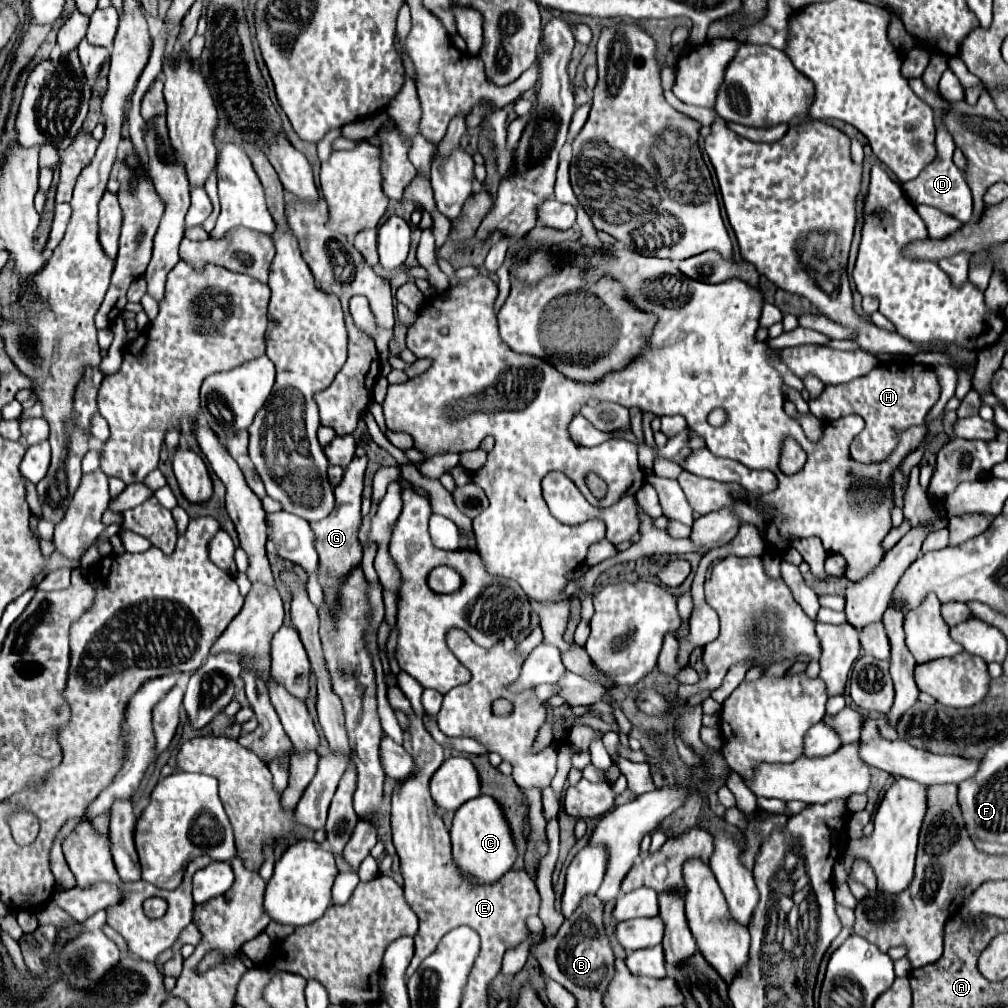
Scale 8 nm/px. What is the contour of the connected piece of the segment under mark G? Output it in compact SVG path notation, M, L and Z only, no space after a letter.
M367 456L353 458L347 466L341 484L335 488L335 508L333 512L319 522L311 522L311 530L315 534L315 550L321 560L319 568L319 582L321 586L341 584L343 576L361 562L361 546L357 540L357 532L361 526L361 492L363 492L363 474L367 468Z

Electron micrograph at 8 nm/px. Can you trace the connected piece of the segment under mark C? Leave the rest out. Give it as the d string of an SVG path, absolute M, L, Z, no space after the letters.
M479 796L473 798L471 802L465 802L455 812L449 834L451 834L455 864L463 870L463 874L467 874L467 878L471 878L471 882L483 882L483 884L497 882L513 866L517 858L517 850L509 826L505 822L503 810L489 796Z

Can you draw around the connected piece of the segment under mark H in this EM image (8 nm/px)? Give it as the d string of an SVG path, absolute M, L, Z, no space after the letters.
M907 362L907 366L881 364L871 374L837 386L825 386L821 396L809 400L811 414L825 420L857 414L865 420L865 430L853 440L851 456L863 464L879 464L889 458L899 442L899 434L911 426L921 426L927 412L939 400L939 380L929 366Z

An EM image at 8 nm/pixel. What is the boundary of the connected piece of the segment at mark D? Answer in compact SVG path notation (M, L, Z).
M939 122L939 126L937 126L935 148L937 148L935 162L931 162L931 166L925 166L923 172L919 174L919 178L915 178L911 182L905 182L903 184L903 192L907 194L907 198L913 204L931 204L931 206L943 210L945 214L953 214L953 218L959 218L961 222L969 222L973 218L971 190L969 190L969 186L965 182L963 172L951 160L953 150L955 150L955 144L953 144L953 138L949 136L949 132L945 130L943 122Z

